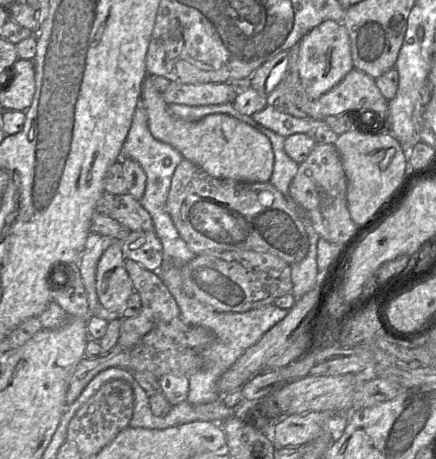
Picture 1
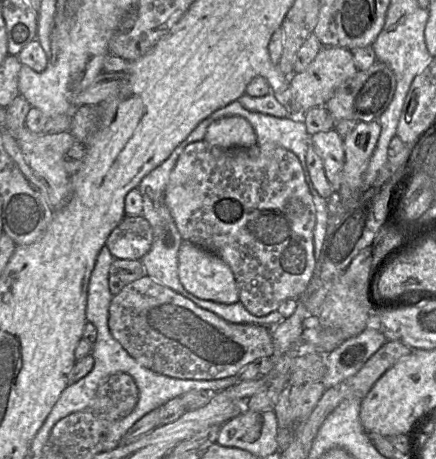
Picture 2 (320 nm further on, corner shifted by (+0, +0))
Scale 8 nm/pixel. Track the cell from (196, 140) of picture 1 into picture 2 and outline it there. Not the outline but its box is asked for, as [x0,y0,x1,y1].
[204,116,257,149]

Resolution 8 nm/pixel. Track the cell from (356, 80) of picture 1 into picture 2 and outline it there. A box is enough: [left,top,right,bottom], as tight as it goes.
[287,46,357,116]

